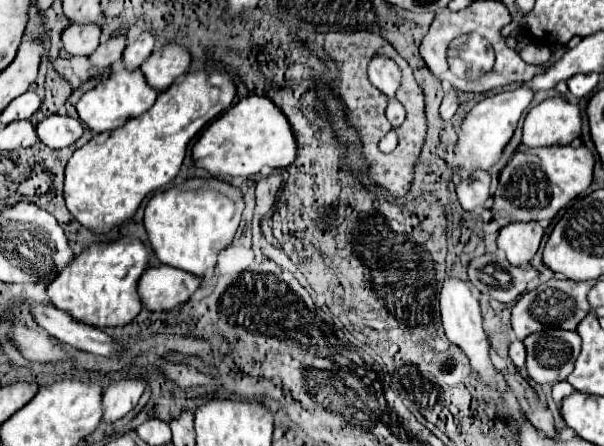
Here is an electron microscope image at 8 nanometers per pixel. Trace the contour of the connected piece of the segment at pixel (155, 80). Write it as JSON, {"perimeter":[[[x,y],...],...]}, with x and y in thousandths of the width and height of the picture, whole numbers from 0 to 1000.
{"perimeter":[[[281,94],[265,99],[248,130],[238,135],[232,148],[248,193],[258,193],[258,202],[275,202],[281,188],[288,188],[315,148],[315,117],[308,103]]]}

